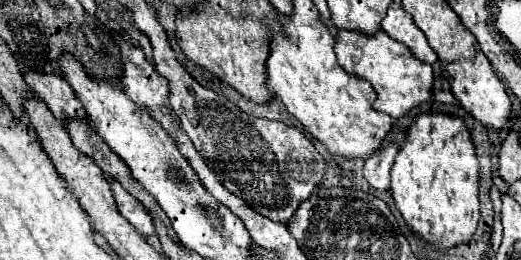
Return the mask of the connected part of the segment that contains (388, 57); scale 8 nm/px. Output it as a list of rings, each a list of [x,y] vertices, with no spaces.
[[[340,30],[336,40],[336,56],[338,64],[342,64],[348,74],[354,74],[372,84],[374,92],[378,94],[374,102],[374,108],[378,112],[384,112],[392,118],[400,118],[408,114],[414,106],[432,102],[432,66],[410,58],[410,52],[406,52],[402,44],[390,40],[386,32],[378,32],[374,40],[366,40],[366,36],[354,36],[354,32]]]

